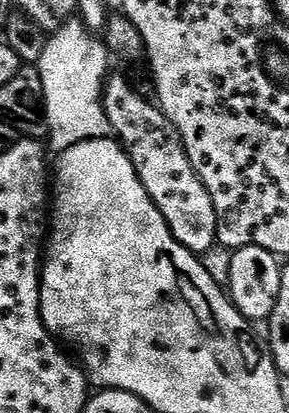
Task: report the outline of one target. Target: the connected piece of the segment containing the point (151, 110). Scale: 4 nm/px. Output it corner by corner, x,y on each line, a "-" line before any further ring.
107,76
106,84
102,87
102,106
108,115
111,134
130,156
130,162
140,179
140,183
144,183
144,191
148,191
152,203
156,203
160,215
164,215
174,238
195,255
206,253
218,240
216,207
212,207
212,195
208,195
208,187
204,187
200,175
196,175
196,171
186,154
182,137
176,131
174,124
162,114
161,109
151,98
149,101
148,98
141,97
130,86
128,78
114,76

